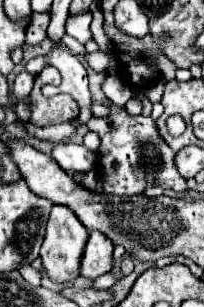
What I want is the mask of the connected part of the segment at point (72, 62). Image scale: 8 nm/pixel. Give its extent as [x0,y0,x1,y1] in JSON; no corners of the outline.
[25,50,93,122]

